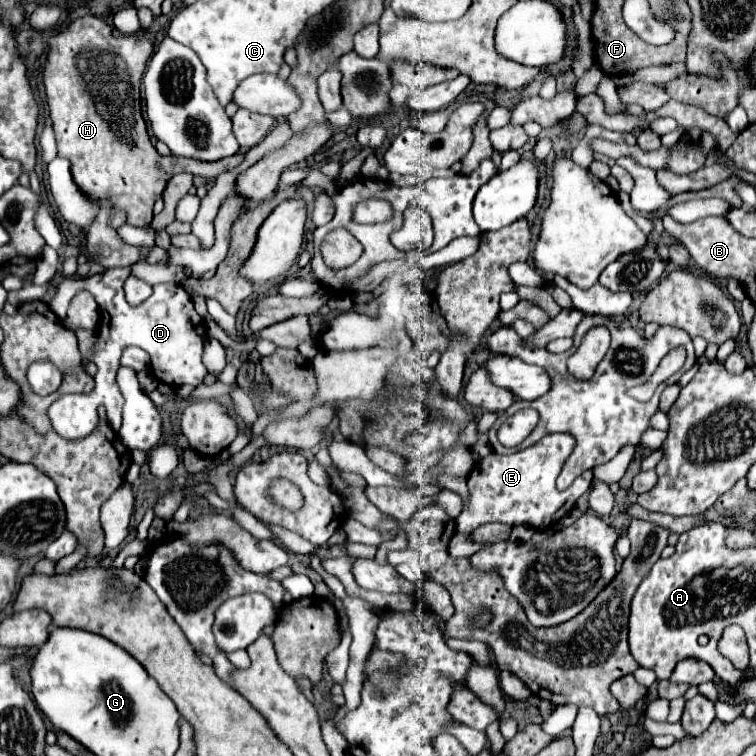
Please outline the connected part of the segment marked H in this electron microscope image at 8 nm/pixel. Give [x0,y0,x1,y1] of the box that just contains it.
[44,15,244,225]

